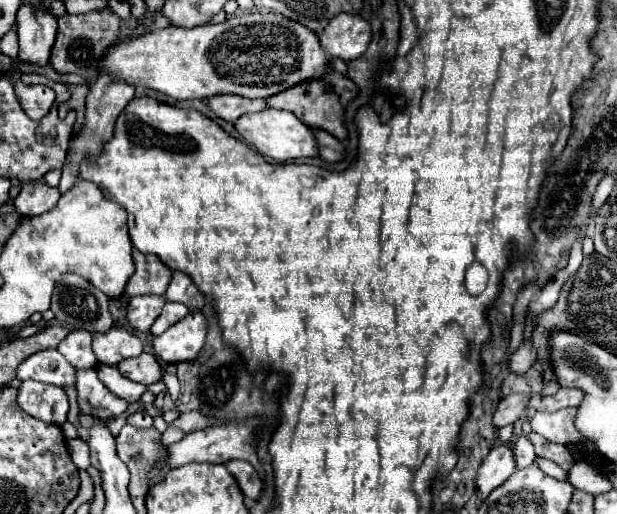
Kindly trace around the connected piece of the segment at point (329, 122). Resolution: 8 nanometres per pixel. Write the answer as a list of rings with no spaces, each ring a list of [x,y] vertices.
[[[329,71],[323,79],[313,79],[313,81],[305,81],[297,87],[291,87],[275,97],[267,99],[267,105],[273,109],[285,109],[295,113],[305,125],[315,127],[315,129],[323,129],[331,135],[335,135],[337,139],[347,139],[347,129],[343,125],[343,115],[345,115],[345,107],[349,105],[349,101],[353,101],[355,97],[359,97],[359,87],[343,77],[337,71]]]

